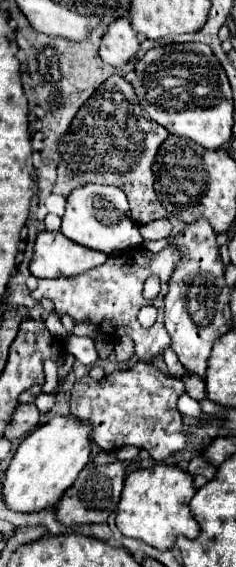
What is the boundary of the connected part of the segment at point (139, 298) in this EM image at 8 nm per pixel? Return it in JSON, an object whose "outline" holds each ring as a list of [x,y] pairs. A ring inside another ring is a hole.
{"outline":[[[136,247],[132,251],[124,251],[124,255],[114,255],[108,257],[108,261],[96,269],[90,269],[78,277],[68,277],[68,279],[40,279],[38,289],[32,291],[34,301],[42,301],[44,297],[54,301],[56,313],[70,315],[74,323],[88,321],[100,329],[106,337],[124,337],[128,335],[134,341],[134,353],[138,359],[148,361],[158,357],[164,349],[170,347],[170,335],[164,327],[164,295],[168,289],[168,279],[172,277],[172,271],[176,269],[176,263],[182,259],[182,253],[178,247],[166,247],[160,253],[152,253],[144,247]],[[156,275],[160,279],[160,295],[156,299],[144,299],[144,281]],[[144,305],[154,305],[158,309],[158,319],[150,329],[140,327],[136,315],[140,307]]]}

